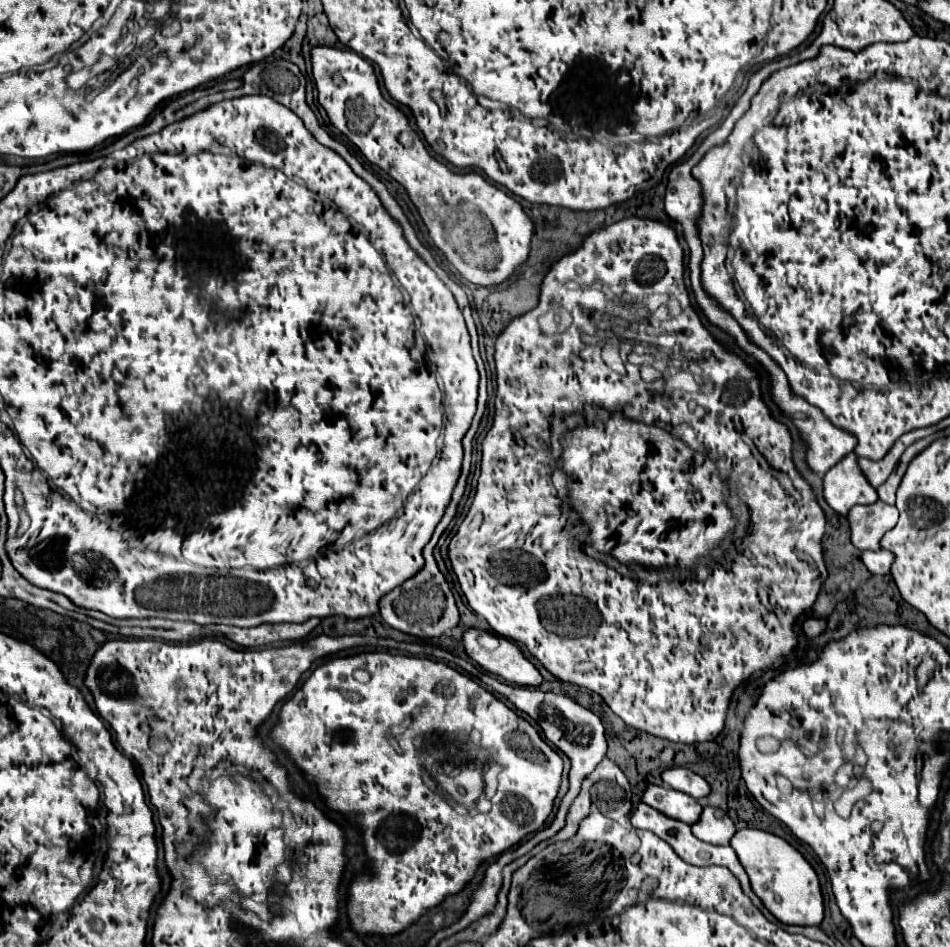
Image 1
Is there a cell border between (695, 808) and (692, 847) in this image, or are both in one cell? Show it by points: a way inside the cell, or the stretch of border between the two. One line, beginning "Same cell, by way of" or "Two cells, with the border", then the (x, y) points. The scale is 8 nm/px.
Two cells, with the border (640, 802), (650, 805), (653, 809), (663, 813), (663, 815), (671, 817), (671, 819), (684, 821), (690, 826)

